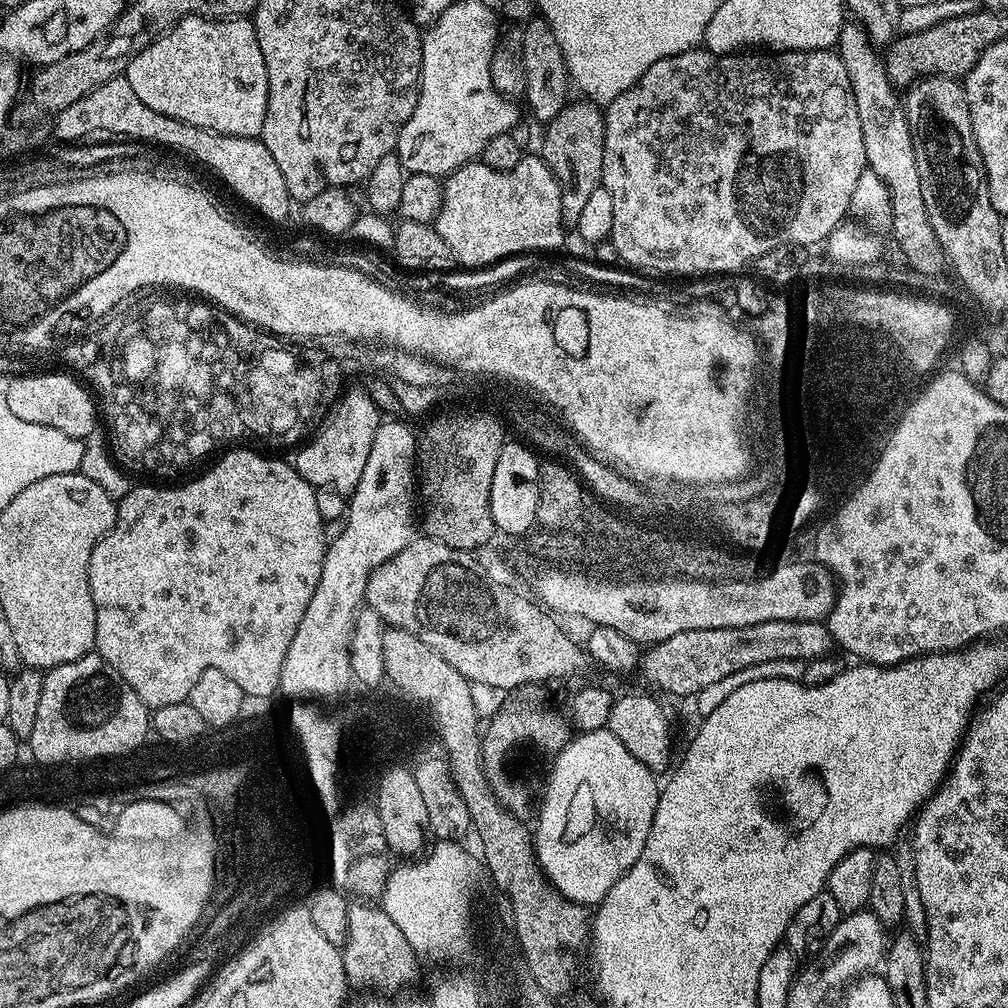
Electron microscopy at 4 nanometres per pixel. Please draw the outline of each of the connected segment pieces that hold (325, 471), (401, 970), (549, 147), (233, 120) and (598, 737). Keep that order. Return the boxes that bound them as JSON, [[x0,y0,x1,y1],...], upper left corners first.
[[294,391,381,493],[342,902,421,994],[544,98,604,225],[126,14,268,137],[534,727,661,906]]

